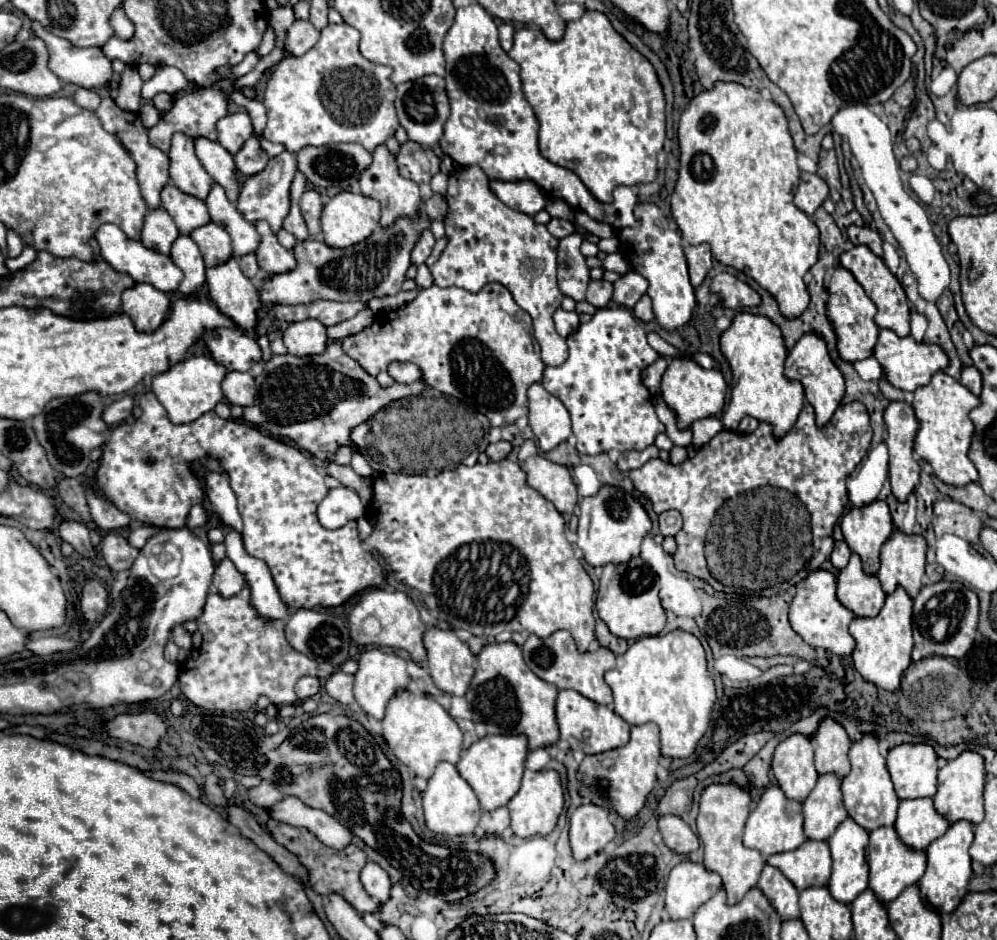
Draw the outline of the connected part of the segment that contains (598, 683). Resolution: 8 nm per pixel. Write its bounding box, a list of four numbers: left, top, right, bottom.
[523,631,617,707]

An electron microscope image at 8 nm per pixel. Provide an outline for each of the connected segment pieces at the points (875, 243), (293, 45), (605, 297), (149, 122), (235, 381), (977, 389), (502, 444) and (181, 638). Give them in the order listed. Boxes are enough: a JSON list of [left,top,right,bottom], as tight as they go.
[[847,227,883,257],[285,19,319,55],[587,281,613,309],[139,103,161,129],[223,371,255,407],[961,367,981,395],[485,441,513,461],[171,627,191,651]]

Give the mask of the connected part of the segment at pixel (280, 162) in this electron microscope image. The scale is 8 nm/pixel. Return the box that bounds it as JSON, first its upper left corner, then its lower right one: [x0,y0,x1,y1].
[237,151,297,233]

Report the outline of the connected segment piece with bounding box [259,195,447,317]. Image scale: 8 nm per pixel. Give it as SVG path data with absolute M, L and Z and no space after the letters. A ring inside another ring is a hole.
M433 195L417 223L405 223L405 219L399 219L389 231L381 231L381 225L375 229L375 233L365 239L363 243L357 243L347 249L333 249L325 245L323 241L309 239L305 243L295 245L295 259L297 267L289 273L281 275L271 275L263 289L261 289L261 303L263 309L259 317L267 313L267 309L273 303L283 303L283 305L299 305L299 303L311 303L313 299L331 299L331 301L363 301L367 303L371 299L371 293L375 297L383 295L397 295L401 291L401 285L405 281L405 273L411 265L411 249L423 229L429 229L429 219L439 219L443 221L447 213L445 207L445 197L443 195ZM371 279L381 279L373 289L371 289Z

